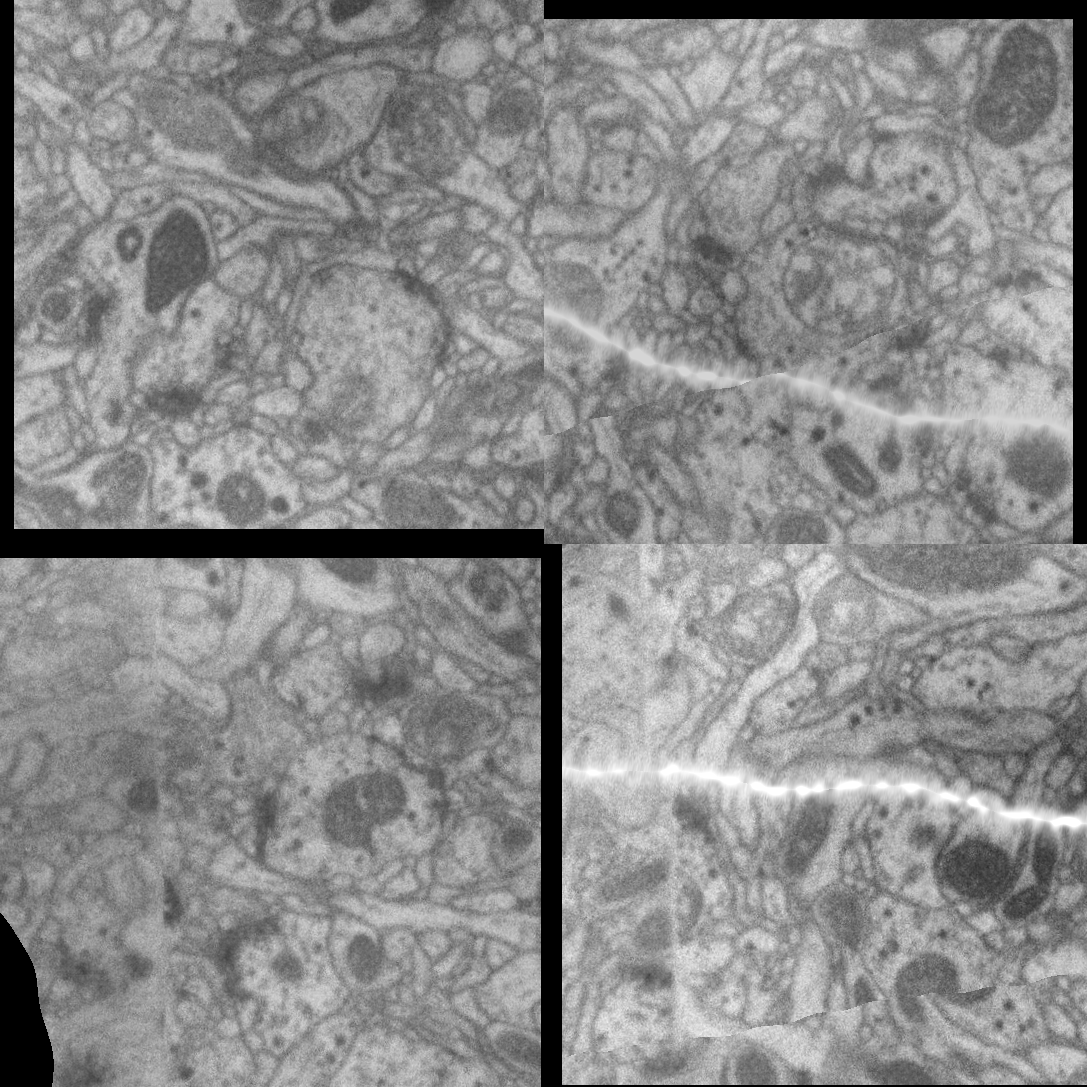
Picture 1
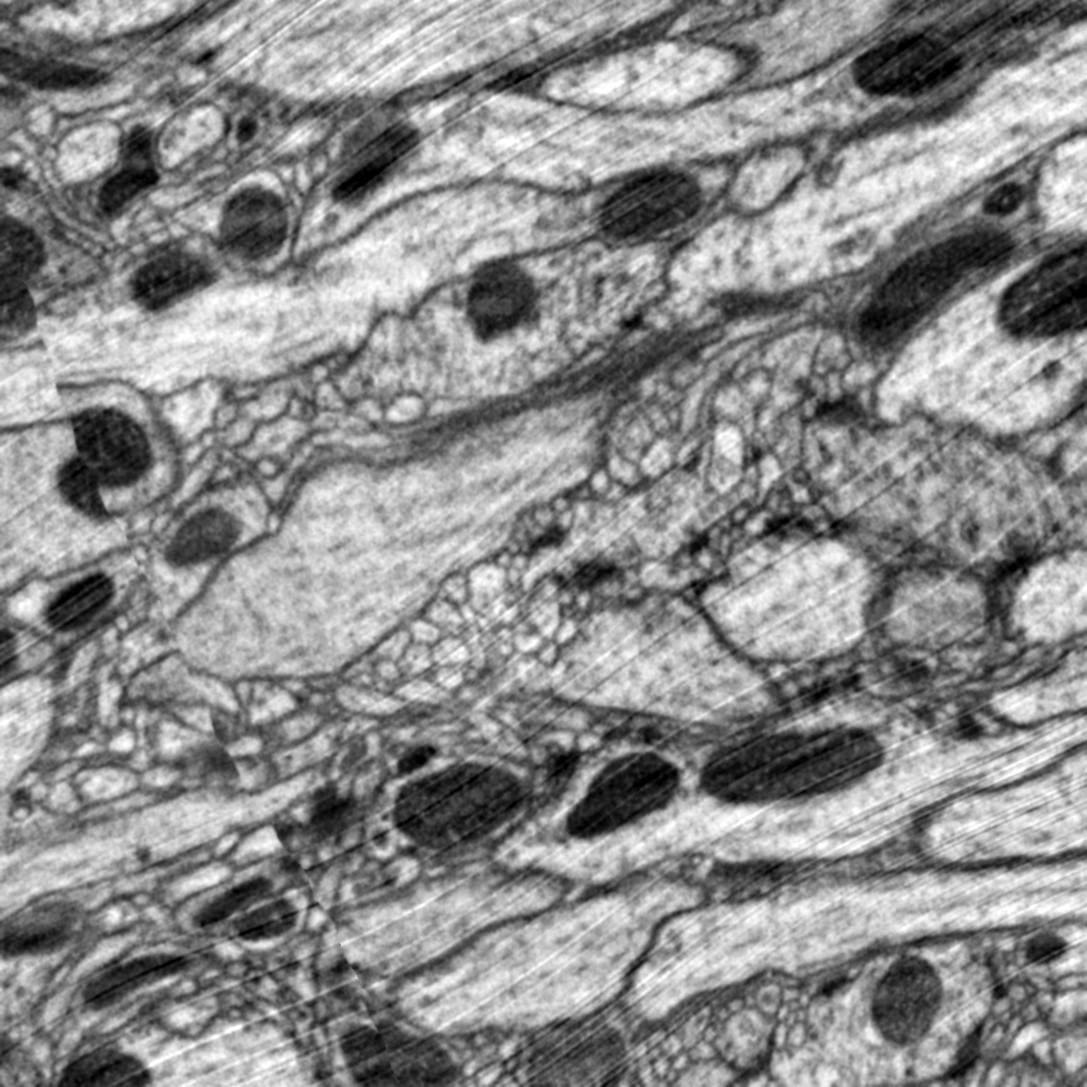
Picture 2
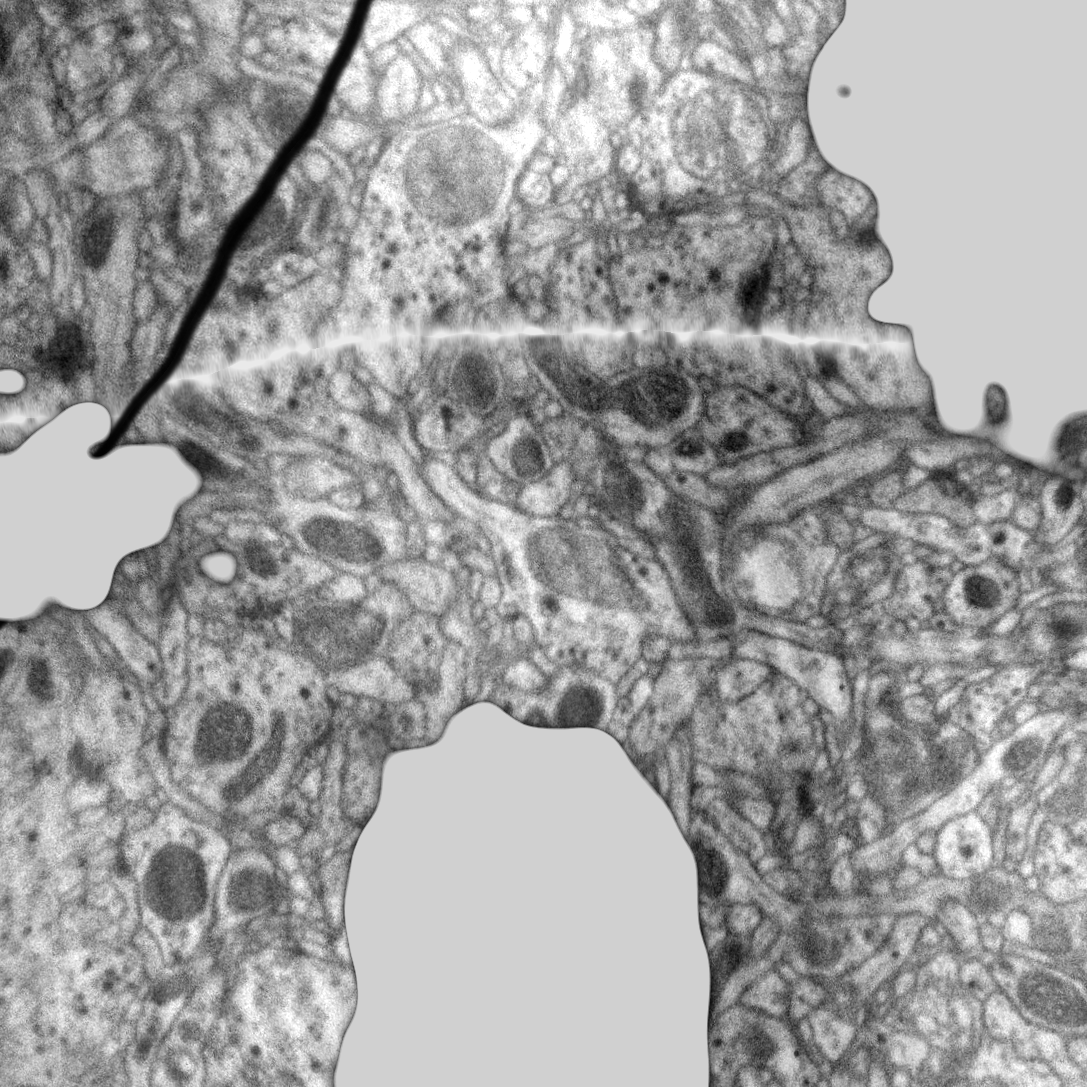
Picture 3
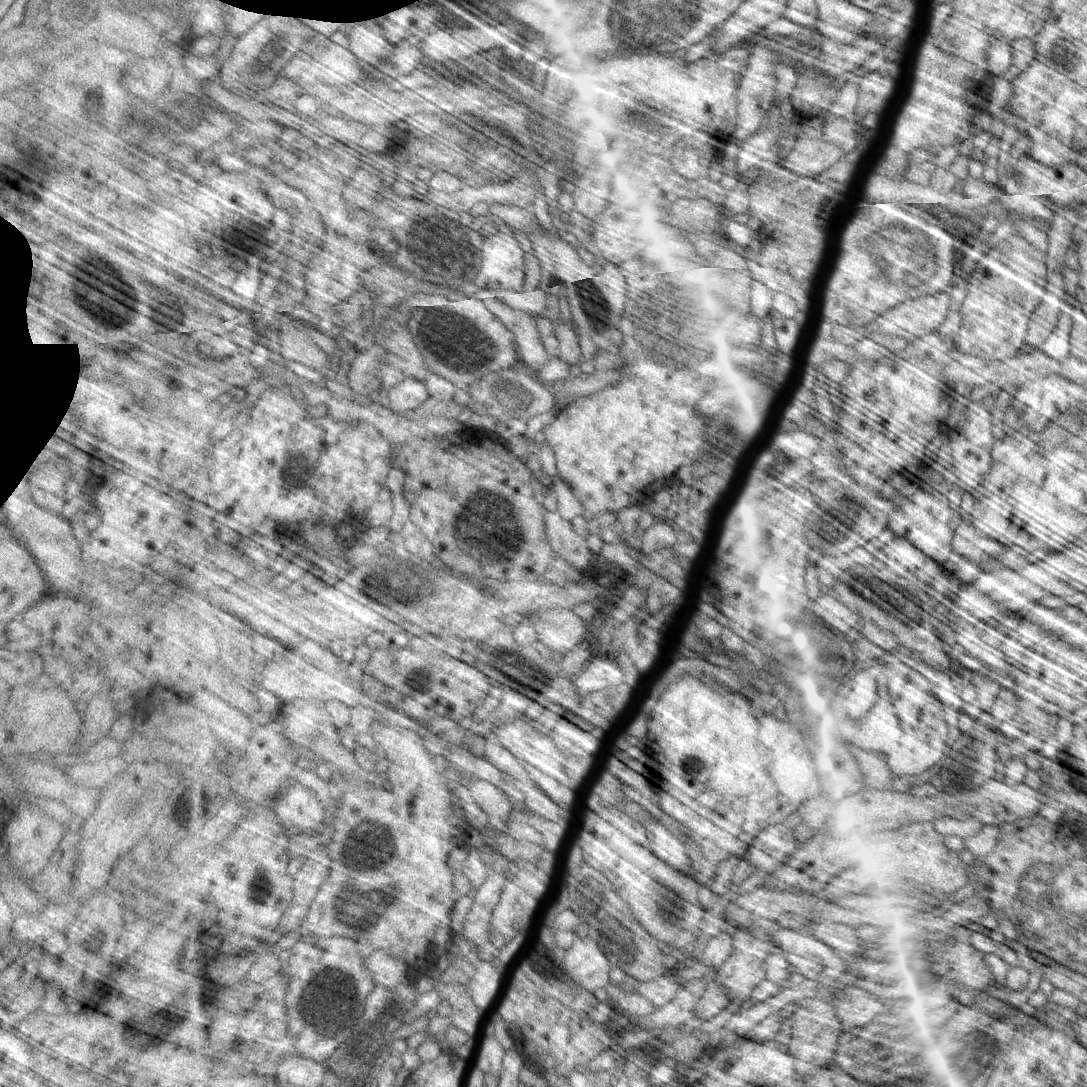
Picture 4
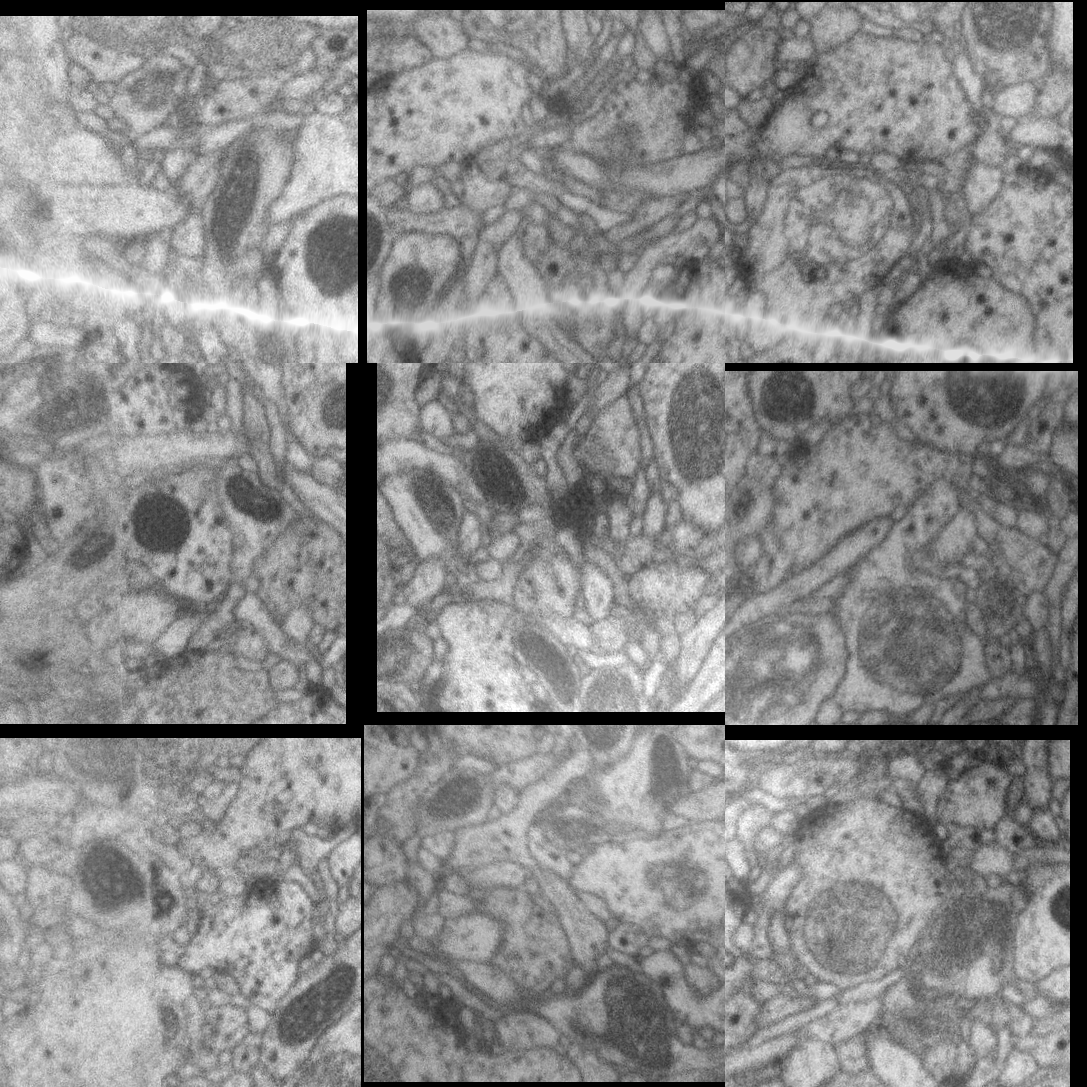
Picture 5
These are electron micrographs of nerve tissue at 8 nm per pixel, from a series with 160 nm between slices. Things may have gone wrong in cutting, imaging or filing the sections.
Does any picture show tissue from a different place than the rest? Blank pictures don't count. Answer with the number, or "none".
2

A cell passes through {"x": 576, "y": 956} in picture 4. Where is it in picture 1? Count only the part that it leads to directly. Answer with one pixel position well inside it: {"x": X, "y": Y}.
{"x": 512, "y": 994}

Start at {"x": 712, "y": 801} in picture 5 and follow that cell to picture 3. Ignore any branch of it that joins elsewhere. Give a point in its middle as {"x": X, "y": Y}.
{"x": 677, "y": 691}

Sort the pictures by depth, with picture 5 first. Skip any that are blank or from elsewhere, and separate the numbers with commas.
5, 1, 3, 4

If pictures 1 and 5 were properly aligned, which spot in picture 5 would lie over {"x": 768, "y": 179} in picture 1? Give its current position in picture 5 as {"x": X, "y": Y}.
{"x": 768, "y": 120}

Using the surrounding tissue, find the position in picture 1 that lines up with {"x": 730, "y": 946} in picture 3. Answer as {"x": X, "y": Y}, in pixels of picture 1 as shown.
{"x": 320, "y": 500}

